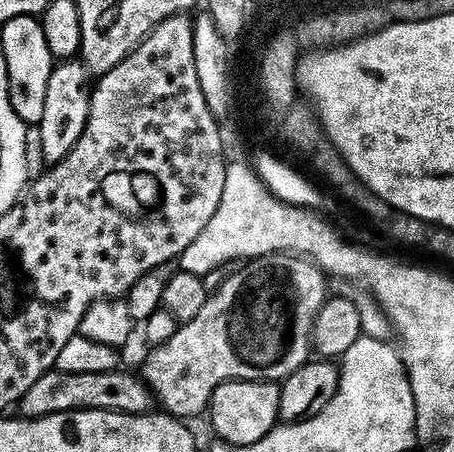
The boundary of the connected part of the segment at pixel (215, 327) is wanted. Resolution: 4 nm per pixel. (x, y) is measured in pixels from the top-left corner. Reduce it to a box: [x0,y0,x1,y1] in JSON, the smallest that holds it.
[141,252,329,420]

